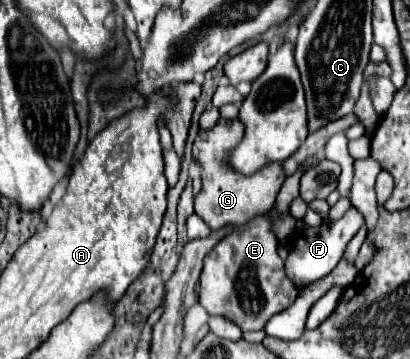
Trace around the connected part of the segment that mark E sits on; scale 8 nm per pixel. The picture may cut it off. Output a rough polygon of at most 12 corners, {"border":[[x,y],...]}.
{"border":[[307,158],[275,208],[205,256],[199,302],[243,332],[261,330],[298,291],[271,218],[289,212]]}

